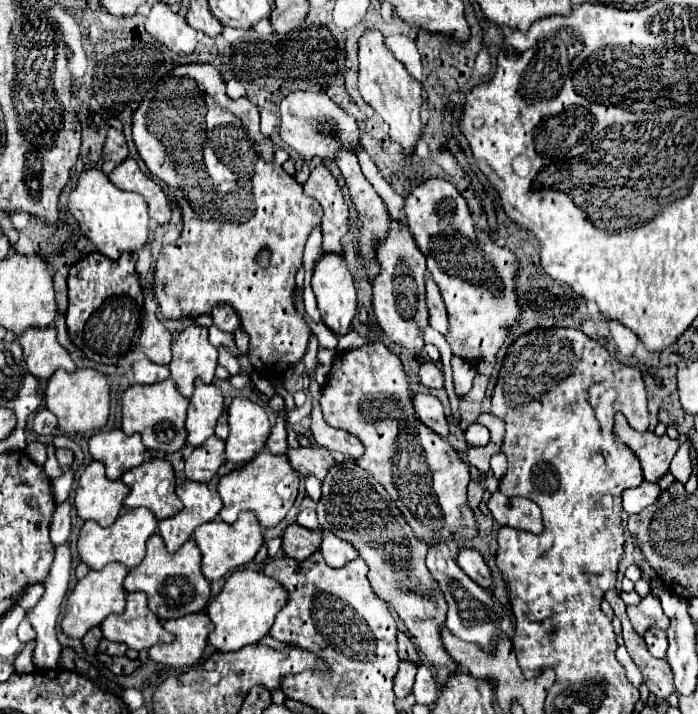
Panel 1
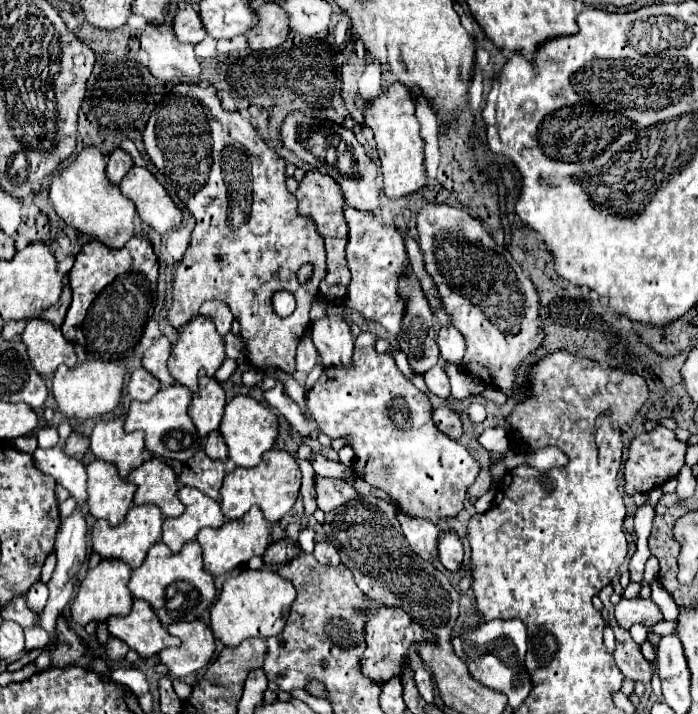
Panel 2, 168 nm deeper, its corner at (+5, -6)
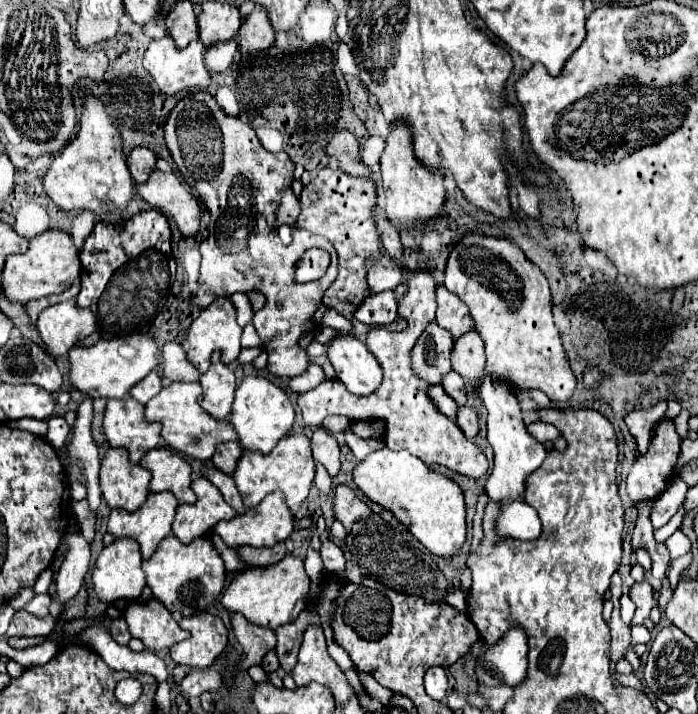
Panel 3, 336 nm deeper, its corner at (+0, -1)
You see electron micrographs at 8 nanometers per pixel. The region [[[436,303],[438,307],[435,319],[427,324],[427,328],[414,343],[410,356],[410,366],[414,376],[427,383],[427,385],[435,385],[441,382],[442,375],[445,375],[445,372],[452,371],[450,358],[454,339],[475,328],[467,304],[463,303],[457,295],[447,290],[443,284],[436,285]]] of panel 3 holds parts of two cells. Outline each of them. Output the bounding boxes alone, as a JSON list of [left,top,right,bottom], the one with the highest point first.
[[436,284,475,339],[410,320,453,385]]

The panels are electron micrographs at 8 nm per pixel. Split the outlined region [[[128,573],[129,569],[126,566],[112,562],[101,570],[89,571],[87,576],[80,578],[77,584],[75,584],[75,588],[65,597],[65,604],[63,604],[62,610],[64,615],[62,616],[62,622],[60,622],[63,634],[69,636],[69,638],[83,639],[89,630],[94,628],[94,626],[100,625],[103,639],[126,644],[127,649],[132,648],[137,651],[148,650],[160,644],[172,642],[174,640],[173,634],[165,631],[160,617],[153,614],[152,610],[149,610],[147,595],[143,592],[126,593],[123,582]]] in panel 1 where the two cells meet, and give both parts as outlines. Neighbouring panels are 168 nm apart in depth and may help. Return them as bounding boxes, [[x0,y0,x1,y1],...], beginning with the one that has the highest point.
[[61,562,129,639],[100,592,174,651]]

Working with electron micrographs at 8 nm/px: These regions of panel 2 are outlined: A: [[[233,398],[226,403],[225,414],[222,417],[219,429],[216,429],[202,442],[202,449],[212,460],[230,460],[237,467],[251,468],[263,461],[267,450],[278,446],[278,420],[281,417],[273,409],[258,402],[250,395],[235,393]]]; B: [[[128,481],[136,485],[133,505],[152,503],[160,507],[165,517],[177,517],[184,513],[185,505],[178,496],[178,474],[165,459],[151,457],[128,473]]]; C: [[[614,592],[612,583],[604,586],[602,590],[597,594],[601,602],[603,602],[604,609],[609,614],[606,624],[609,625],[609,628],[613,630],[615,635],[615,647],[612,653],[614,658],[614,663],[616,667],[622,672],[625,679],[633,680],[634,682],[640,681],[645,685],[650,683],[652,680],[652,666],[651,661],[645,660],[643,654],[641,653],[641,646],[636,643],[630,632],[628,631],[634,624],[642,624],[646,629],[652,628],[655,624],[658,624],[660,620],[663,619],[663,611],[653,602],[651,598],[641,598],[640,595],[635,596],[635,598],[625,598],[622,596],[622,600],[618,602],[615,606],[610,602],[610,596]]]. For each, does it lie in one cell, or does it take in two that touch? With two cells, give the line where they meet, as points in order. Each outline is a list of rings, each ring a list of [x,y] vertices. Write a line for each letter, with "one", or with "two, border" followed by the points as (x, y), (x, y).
A: two, border (219, 429), (224, 443), (229, 456)
B: one
C: two, border (615, 606), (614, 619), (621, 627), (627, 630)

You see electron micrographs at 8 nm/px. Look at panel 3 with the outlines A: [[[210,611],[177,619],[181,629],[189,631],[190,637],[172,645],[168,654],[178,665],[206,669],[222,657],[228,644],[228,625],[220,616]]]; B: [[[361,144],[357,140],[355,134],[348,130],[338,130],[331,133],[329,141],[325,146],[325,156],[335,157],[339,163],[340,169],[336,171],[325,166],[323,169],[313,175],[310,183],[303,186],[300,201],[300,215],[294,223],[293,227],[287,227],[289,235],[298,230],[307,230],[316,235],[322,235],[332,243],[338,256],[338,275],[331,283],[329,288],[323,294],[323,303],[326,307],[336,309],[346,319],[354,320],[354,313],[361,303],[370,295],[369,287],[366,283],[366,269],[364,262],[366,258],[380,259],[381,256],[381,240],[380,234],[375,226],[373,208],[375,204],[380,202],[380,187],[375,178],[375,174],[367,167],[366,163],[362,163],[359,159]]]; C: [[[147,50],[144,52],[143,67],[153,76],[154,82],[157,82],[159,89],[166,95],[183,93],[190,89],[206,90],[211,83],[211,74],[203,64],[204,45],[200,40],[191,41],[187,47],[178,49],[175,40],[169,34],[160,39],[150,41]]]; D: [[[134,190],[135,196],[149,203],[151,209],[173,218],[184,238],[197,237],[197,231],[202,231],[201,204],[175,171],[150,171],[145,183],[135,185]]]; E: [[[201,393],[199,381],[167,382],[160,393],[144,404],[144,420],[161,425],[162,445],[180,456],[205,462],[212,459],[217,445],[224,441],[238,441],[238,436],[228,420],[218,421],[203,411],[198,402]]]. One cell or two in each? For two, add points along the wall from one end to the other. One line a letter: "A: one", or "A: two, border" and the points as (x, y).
A: one
B: two, border (339, 169), (353, 176), (368, 177), (376, 181)
C: one
D: one
E: one

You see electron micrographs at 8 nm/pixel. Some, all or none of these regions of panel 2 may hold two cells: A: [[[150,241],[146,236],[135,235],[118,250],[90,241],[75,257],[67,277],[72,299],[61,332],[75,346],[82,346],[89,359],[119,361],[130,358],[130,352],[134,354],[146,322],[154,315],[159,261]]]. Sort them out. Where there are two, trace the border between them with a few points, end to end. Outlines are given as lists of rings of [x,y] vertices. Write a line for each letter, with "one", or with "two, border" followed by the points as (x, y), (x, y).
A: one

